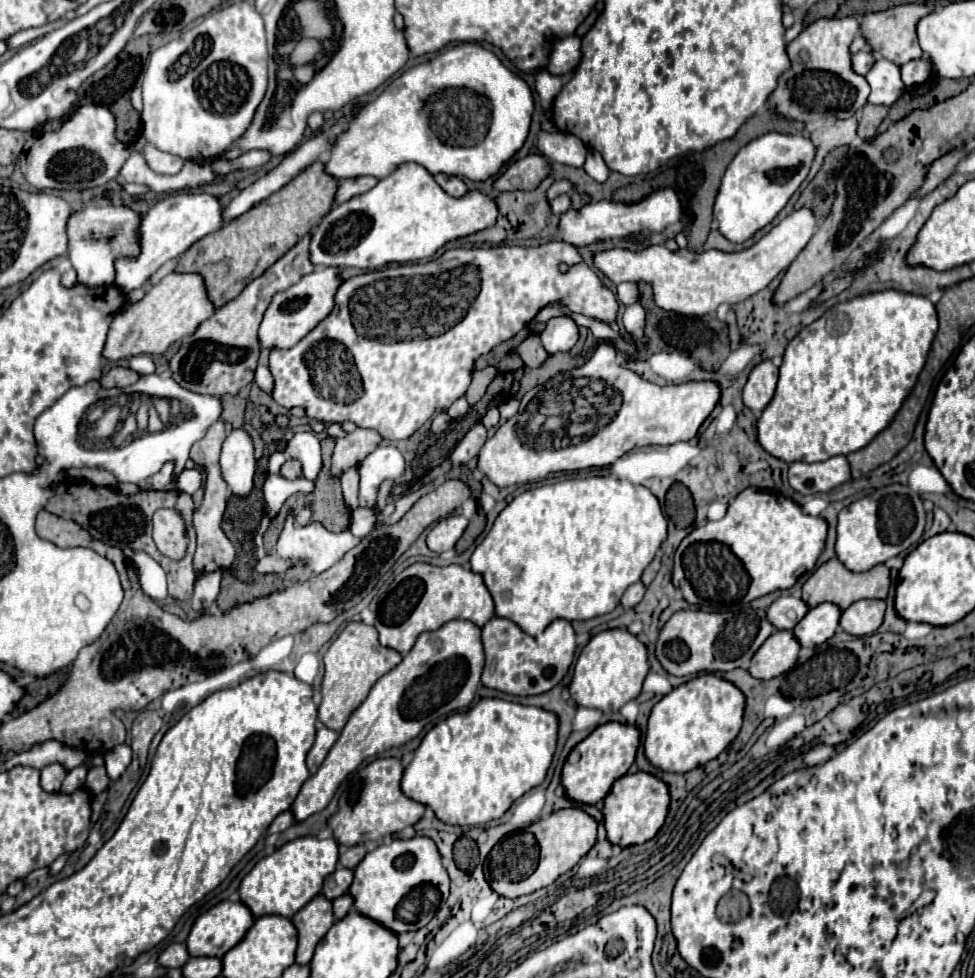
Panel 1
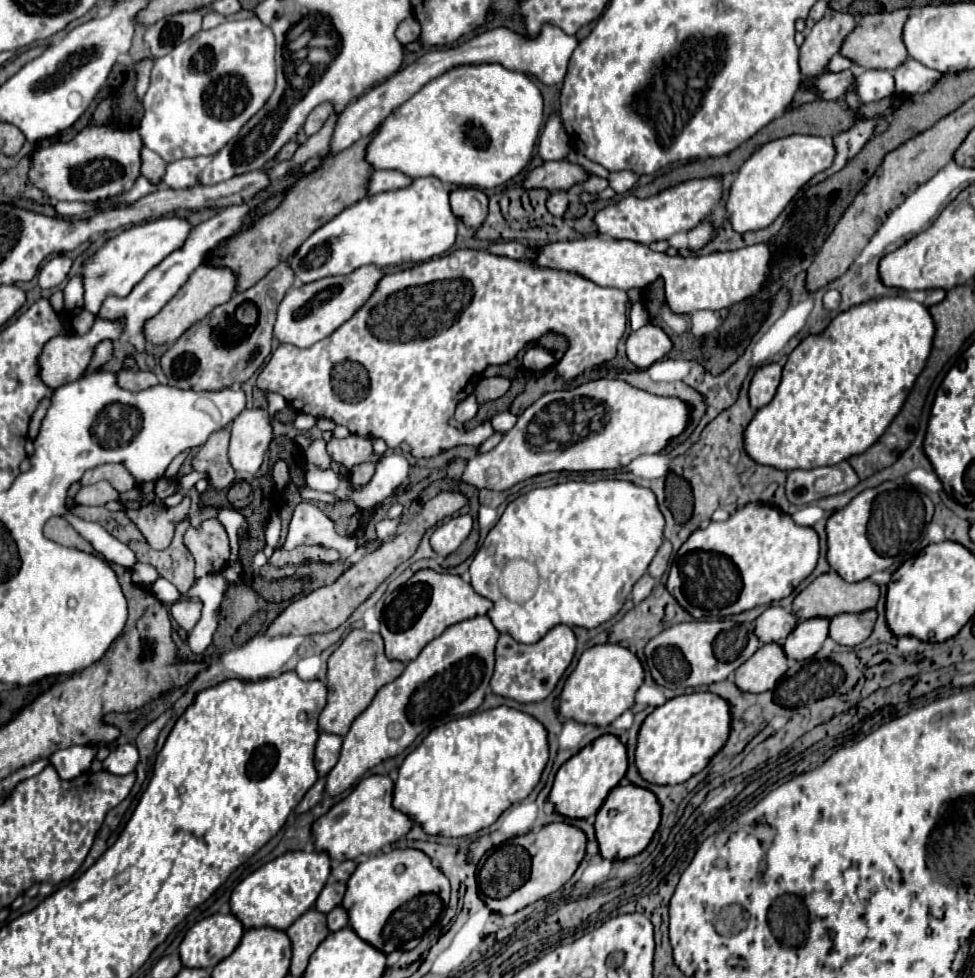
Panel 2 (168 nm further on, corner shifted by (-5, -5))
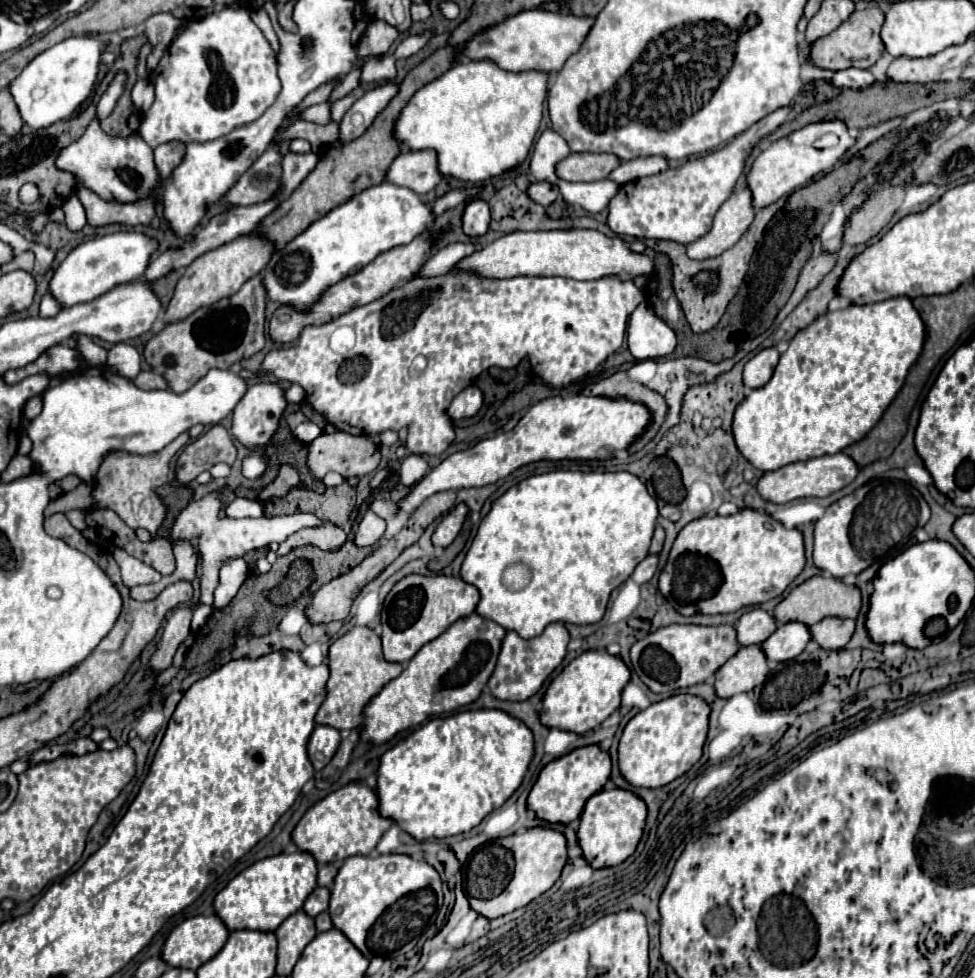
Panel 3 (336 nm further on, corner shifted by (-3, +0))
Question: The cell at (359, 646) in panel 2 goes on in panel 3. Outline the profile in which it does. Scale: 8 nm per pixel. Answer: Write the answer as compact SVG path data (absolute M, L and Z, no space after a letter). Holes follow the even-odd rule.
M353 627L329 647L329 671L331 677L327 681L327 697L315 715L315 723L341 731L357 729L361 725L365 703L377 695L385 683L395 679L403 671L403 665L385 661L381 653L381 639L373 629Z

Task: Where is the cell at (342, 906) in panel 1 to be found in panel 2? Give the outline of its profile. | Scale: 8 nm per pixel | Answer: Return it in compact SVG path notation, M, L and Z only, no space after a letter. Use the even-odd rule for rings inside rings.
M337 906L335 910L331 910L331 912L327 914L327 926L329 926L331 932L337 932L337 930L345 928L347 922L349 922L349 920L347 920L347 912L345 912L341 906Z

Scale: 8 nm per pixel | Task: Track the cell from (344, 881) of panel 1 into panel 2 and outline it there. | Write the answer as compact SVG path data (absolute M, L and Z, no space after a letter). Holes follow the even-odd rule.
M329 880L329 882L325 884L325 888L321 890L317 902L315 902L315 910L323 912L323 914L331 912L335 906L341 904L343 894L345 894L345 884L335 882L335 880Z

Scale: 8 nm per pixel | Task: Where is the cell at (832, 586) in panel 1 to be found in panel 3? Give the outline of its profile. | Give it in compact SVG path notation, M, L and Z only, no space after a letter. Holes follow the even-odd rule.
M815 575L795 587L777 607L775 607L775 619L777 623L789 623L789 621L801 621L805 625L815 625L817 621L825 617L851 617L855 619L861 611L861 591L855 585L845 585L841 579L835 577L823 577Z

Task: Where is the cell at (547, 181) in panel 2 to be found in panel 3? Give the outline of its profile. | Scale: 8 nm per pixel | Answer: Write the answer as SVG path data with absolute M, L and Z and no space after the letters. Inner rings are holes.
M571 153L563 161L557 163L555 173L563 181L599 181L605 179L615 167L619 159L607 153Z

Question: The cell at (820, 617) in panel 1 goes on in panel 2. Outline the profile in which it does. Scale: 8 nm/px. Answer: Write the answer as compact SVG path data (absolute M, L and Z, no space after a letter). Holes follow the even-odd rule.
M811 618L807 622L799 622L781 646L785 656L793 660L811 658L827 638L827 622L827 618Z

